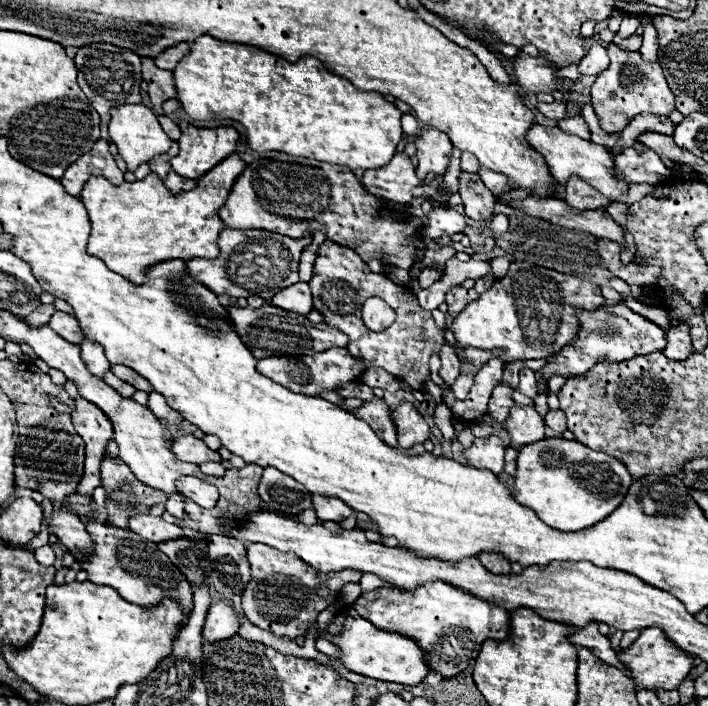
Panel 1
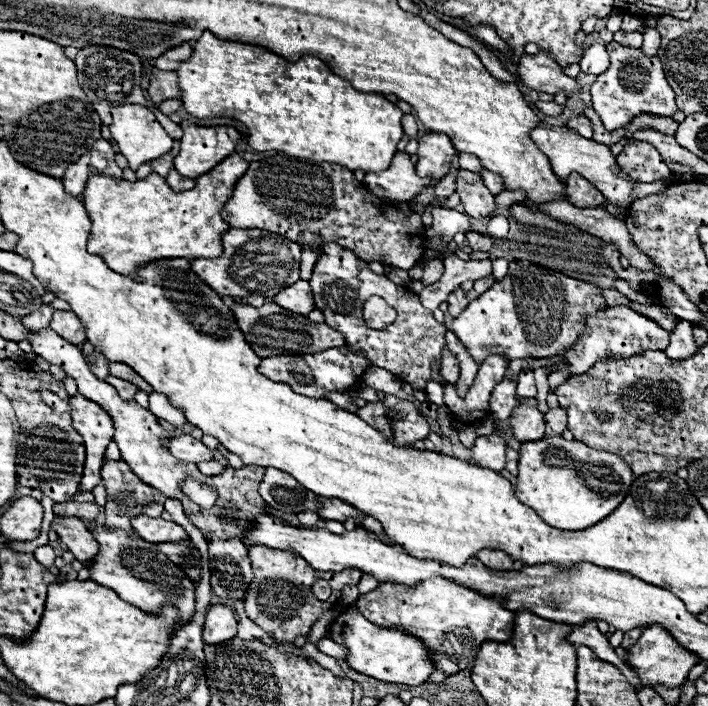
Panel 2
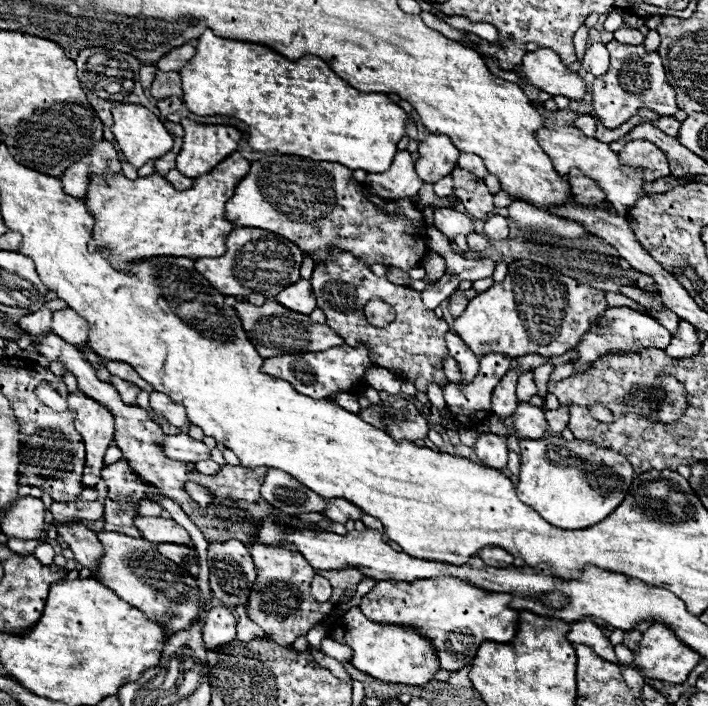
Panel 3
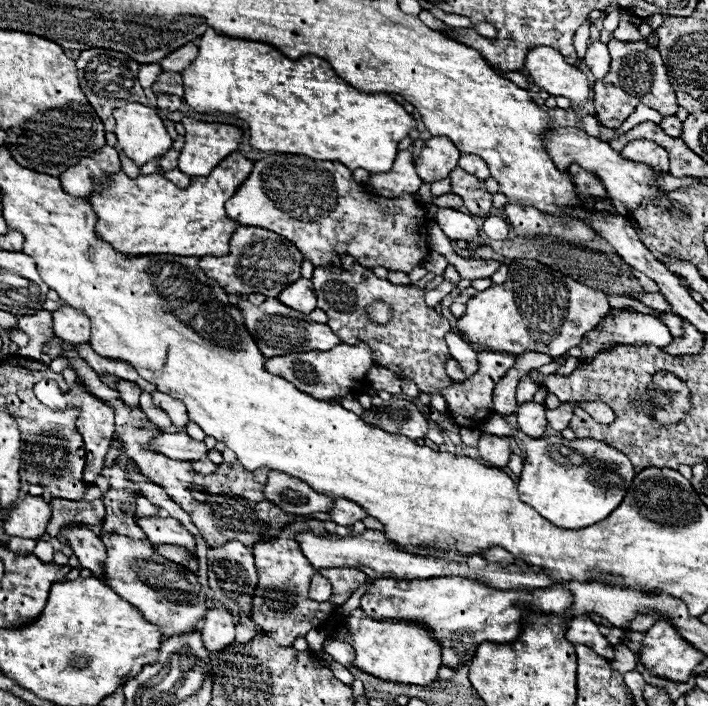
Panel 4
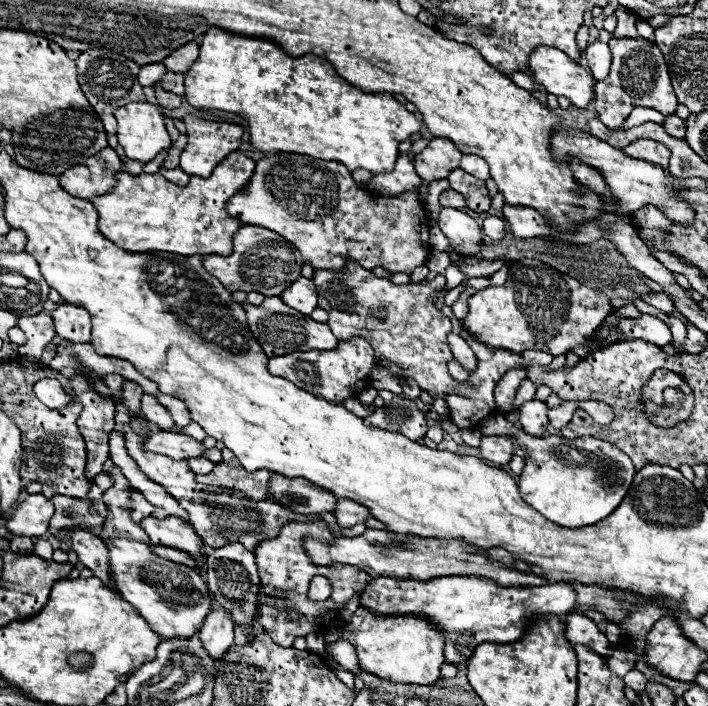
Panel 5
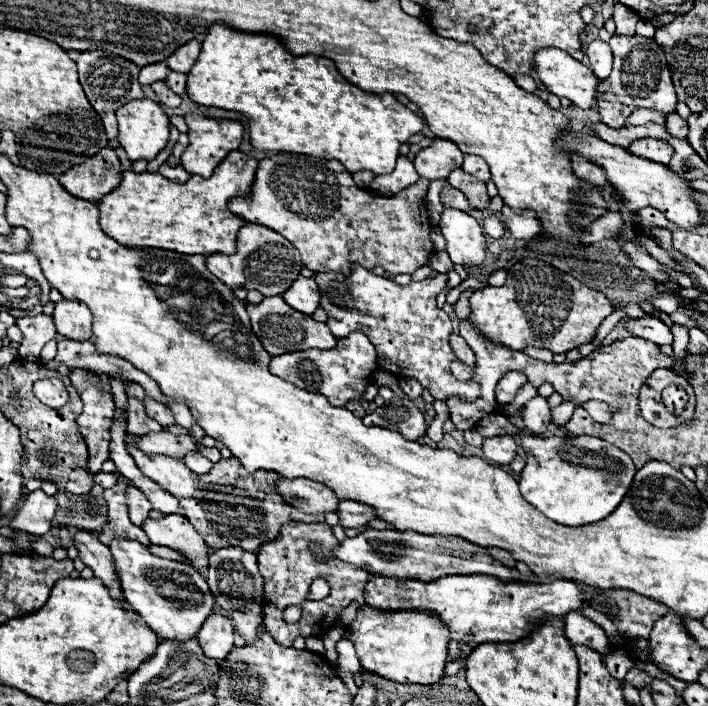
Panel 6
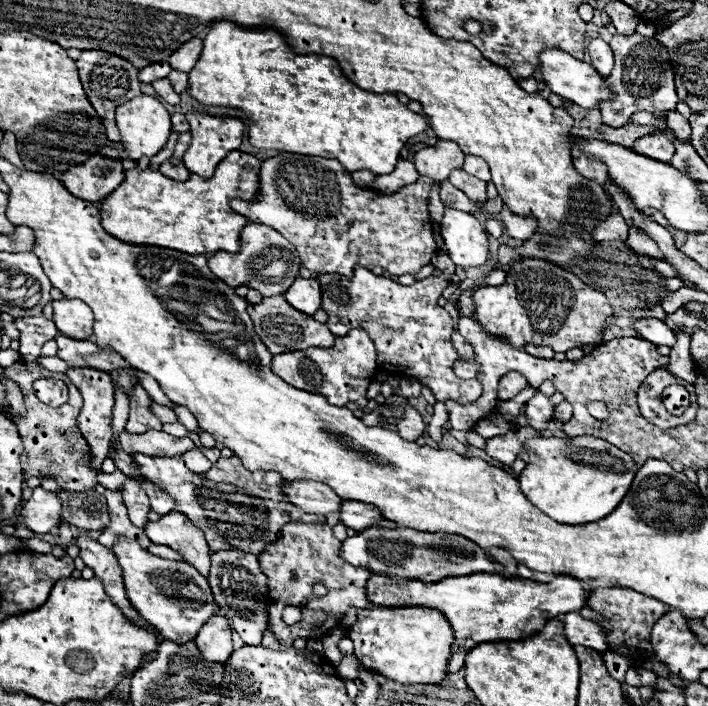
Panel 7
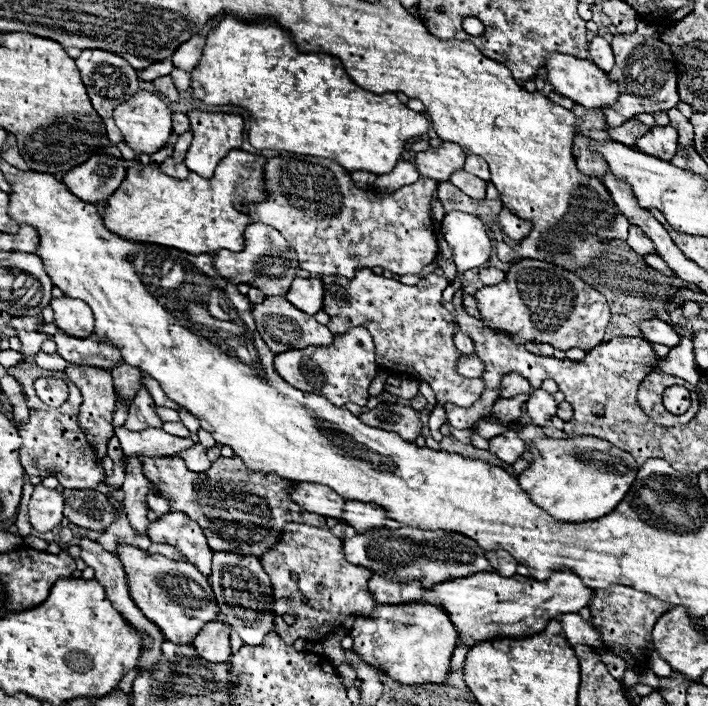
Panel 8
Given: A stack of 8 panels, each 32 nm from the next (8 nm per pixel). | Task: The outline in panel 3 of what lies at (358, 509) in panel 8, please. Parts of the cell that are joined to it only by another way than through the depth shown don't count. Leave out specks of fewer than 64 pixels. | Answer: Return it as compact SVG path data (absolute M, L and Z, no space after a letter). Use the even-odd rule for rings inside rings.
M330 498L326 502L326 508L322 510L322 514L328 520L340 522L340 524L346 524L348 520L360 520L364 516L360 510L350 506L350 502L342 502L342 498Z

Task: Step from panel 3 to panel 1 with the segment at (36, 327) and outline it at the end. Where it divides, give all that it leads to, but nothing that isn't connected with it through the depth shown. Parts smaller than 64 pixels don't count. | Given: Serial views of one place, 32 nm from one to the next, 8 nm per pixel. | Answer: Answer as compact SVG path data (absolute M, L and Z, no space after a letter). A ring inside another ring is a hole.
M40 304L30 316L26 316L24 320L32 326L44 326L46 320L56 312L56 306L54 304Z

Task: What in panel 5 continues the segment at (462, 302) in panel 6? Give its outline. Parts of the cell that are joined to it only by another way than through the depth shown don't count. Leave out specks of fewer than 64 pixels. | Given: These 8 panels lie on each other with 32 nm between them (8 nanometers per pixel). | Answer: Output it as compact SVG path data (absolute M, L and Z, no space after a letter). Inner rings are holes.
M466 288L466 290L458 296L458 300L452 304L452 312L454 312L456 318L464 318L464 316L466 316L466 312L468 312L466 300L468 300L472 294L476 294L476 290L474 290L474 288Z

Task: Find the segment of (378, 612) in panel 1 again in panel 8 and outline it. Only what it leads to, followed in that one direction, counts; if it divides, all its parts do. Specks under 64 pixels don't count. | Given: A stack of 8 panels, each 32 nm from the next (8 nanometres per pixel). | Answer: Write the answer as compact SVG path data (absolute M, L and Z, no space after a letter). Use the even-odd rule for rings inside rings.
M564 570L552 572L548 582L538 582L534 578L526 578L514 574L504 578L500 574L480 572L466 578L444 580L432 588L424 588L420 582L394 582L374 574L368 582L368 592L374 594L372 598L376 604L412 604L412 602L428 602L440 606L458 632L456 646L474 646L478 642L486 642L492 638L524 638L532 636L546 628L546 624L566 612L578 612L586 608L594 590L586 588L582 580Z

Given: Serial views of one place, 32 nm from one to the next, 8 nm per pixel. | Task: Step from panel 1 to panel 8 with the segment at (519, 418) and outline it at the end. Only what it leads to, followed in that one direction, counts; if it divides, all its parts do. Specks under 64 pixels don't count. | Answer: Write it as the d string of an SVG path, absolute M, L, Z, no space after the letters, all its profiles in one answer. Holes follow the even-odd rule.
M538 388L528 398L526 412L530 416L530 424L544 428L552 420L552 416L556 414L556 402L554 402L552 394L548 394L548 392L544 392L544 390Z

